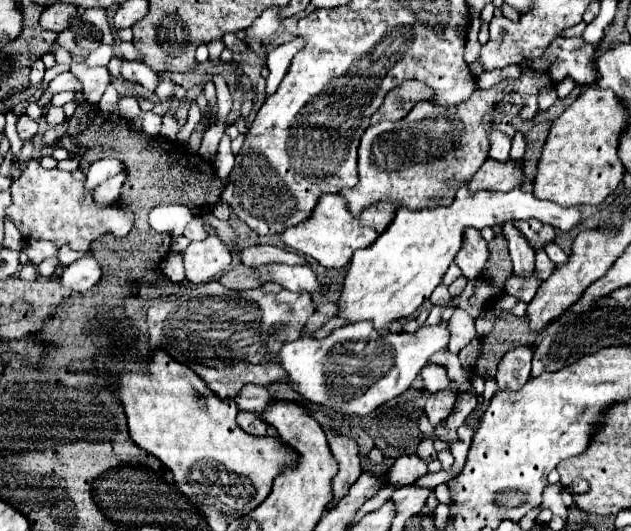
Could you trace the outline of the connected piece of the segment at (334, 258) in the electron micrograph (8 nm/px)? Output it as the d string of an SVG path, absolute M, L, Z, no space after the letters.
M341 194L321 196L317 208L313 210L313 216L295 228L287 228L285 234L281 234L281 240L291 250L313 256L321 266L327 266L327 268L347 266L355 250L369 248L369 244L373 244L373 240L377 240L377 236L381 236L381 232L385 232L387 224L391 224L399 206L389 204L389 202L371 204L361 212L361 216L353 216L353 214L349 214L345 204L347 202Z

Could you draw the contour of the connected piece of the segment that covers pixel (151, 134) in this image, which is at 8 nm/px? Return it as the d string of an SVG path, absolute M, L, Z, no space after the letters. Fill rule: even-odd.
M141 110L137 114L141 114L141 118L143 118L143 134L145 134L145 138L149 138L149 140L157 138L159 132L161 132L161 116L157 116L153 112L141 112Z

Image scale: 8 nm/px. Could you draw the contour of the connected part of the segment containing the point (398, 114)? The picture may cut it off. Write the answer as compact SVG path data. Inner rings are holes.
M407 80L405 84L393 88L393 92L385 96L385 102L379 108L379 112L371 116L371 124L377 124L381 120L393 120L393 122L401 120L417 102L427 98L429 98L429 88L425 88L425 84L417 80Z

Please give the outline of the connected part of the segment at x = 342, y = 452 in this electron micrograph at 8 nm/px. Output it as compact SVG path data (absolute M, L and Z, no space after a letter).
M329 434L327 438L329 438L331 452L339 464L339 472L333 478L333 500L327 506L327 510L331 510L349 492L351 484L357 482L357 478L361 476L361 466L359 466L359 452L355 440L337 434Z

